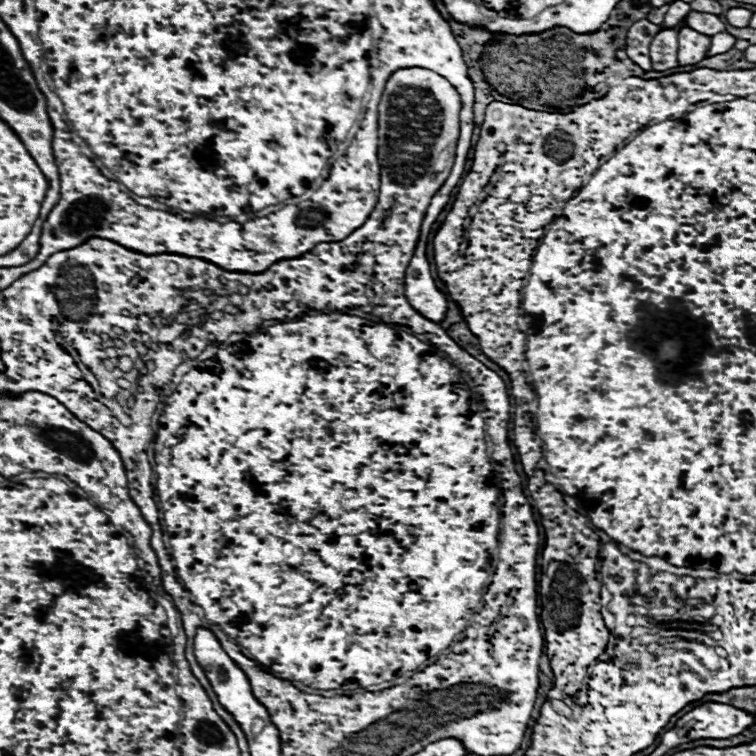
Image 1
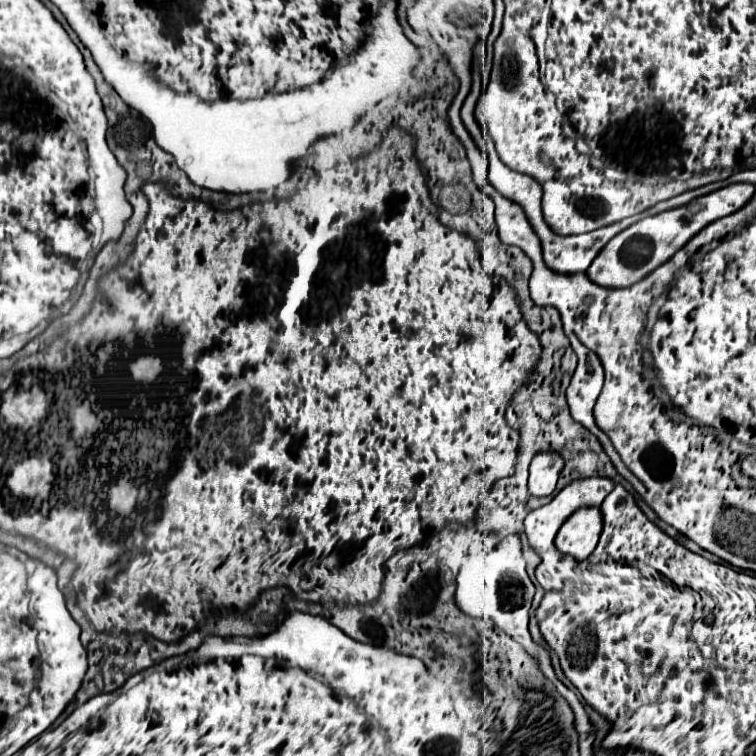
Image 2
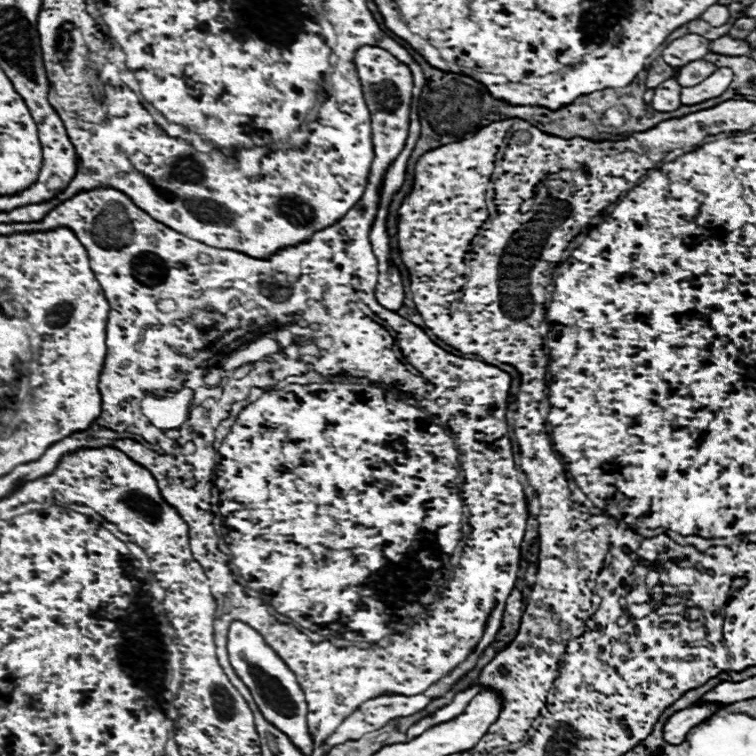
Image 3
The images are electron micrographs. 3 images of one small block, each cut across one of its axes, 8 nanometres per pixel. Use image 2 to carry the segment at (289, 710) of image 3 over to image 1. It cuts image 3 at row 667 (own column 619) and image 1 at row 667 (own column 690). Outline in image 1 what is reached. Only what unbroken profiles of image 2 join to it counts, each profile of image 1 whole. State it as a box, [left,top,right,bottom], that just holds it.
[194,628,278,748]

